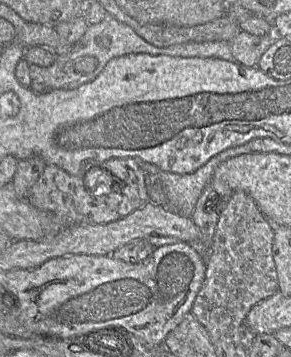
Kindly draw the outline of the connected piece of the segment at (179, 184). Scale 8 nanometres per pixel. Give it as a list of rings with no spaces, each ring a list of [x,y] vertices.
[[[246,143],[220,152],[194,173],[176,174],[160,171],[158,181],[166,196],[167,209],[190,218],[204,187],[209,183],[218,165],[230,158],[250,153],[254,152],[251,152]]]

